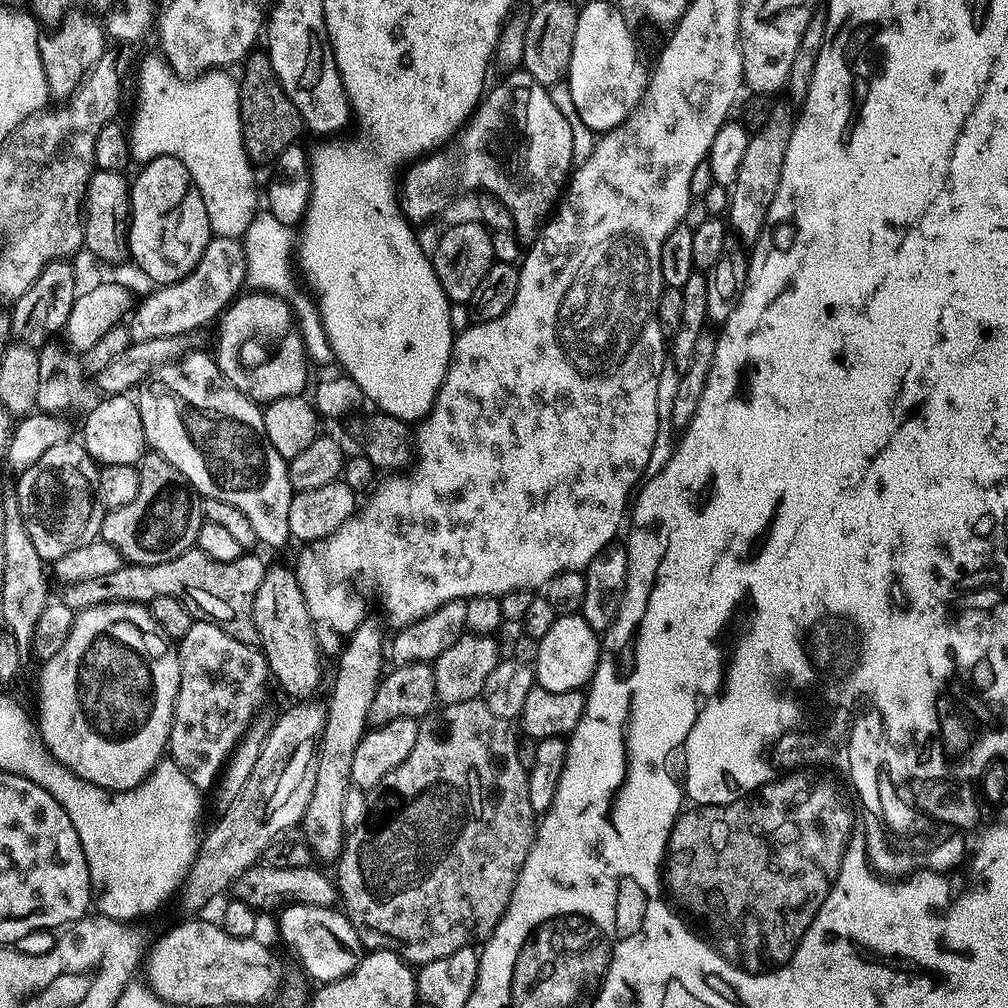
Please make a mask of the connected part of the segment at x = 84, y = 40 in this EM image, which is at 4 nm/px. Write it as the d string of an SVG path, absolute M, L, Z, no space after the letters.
M84 12L69 13L61 21L57 32L41 35L38 42L38 50L42 58L42 70L46 74L46 86L48 95L53 101L64 102L71 98L77 88L83 84L89 72L97 68L100 61L105 59L104 40L106 32Z

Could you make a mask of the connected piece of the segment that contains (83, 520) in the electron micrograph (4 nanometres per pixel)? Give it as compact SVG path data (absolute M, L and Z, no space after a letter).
M80 442L50 446L34 466L19 473L14 487L20 503L20 513L30 530L30 542L45 562L54 562L78 546L97 539L105 527L105 509L96 499L96 479L100 473L95 460Z

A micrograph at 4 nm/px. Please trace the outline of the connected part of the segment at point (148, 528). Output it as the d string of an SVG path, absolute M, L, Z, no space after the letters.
M170 464L170 472L172 472L170 478L146 502L146 506L144 506L146 514L140 516L136 522L131 545L133 549L142 548L150 556L160 554L167 560L178 558L193 547L198 538L198 530L205 522L201 493L192 487L177 465Z

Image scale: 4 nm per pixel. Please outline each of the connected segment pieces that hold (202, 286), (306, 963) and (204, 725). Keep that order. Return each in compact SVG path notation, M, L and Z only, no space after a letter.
M215 237L206 246L198 266L189 276L173 284L157 287L152 290L156 292L150 293L144 304L135 305L126 324L128 339L135 342L195 333L195 328L210 323L212 319L213 323L236 299L245 284L246 254L243 243L234 238Z
M289 904L279 916L281 936L296 951L301 966L316 979L316 982L341 980L360 965L362 945L354 926L343 911L335 907Z
M197 619L186 630L186 634L179 637L178 651L180 653L180 685L176 695L176 709L172 715L172 729L168 735L167 751L170 758L194 782L194 786L201 790L211 789L217 781L229 756L236 751L236 745L249 731L248 722L256 710L260 699L264 696L264 683L270 680L268 659L264 657L259 647L238 642L230 634L226 634L211 619Z

